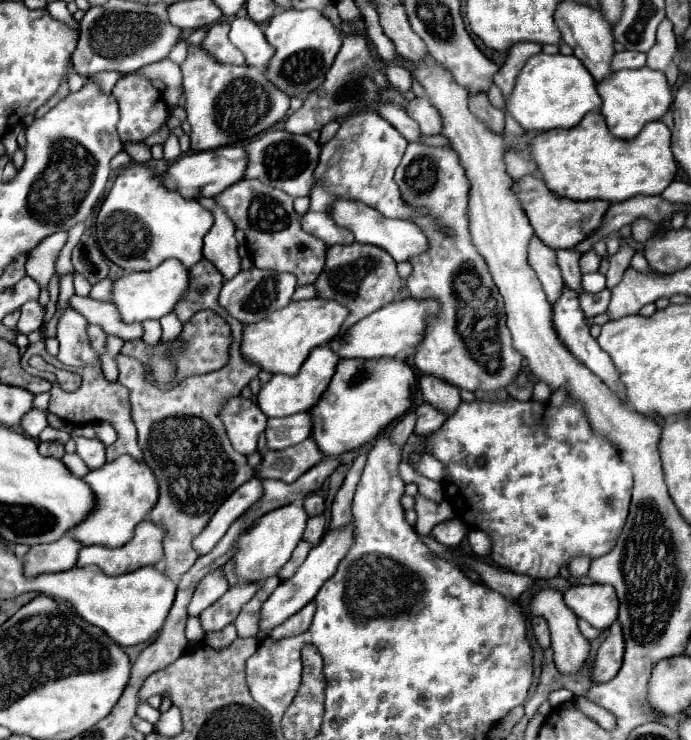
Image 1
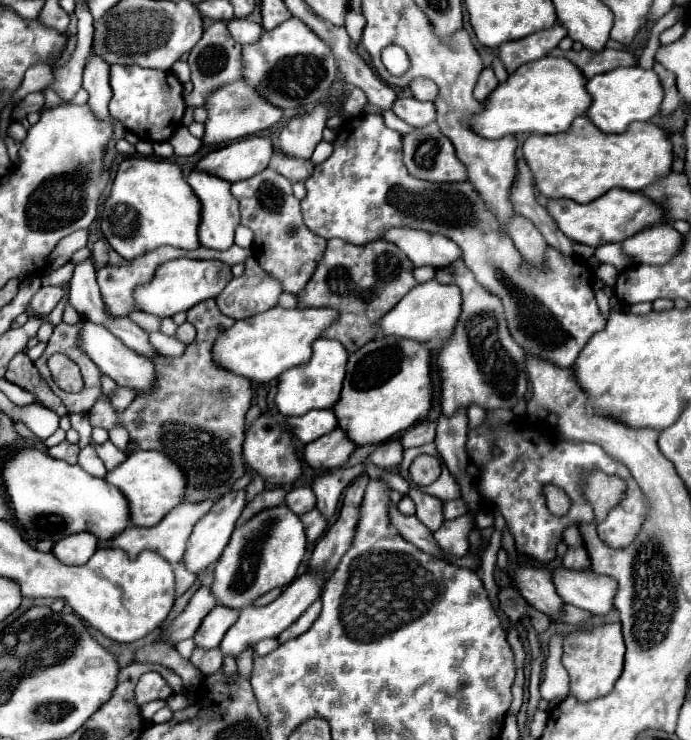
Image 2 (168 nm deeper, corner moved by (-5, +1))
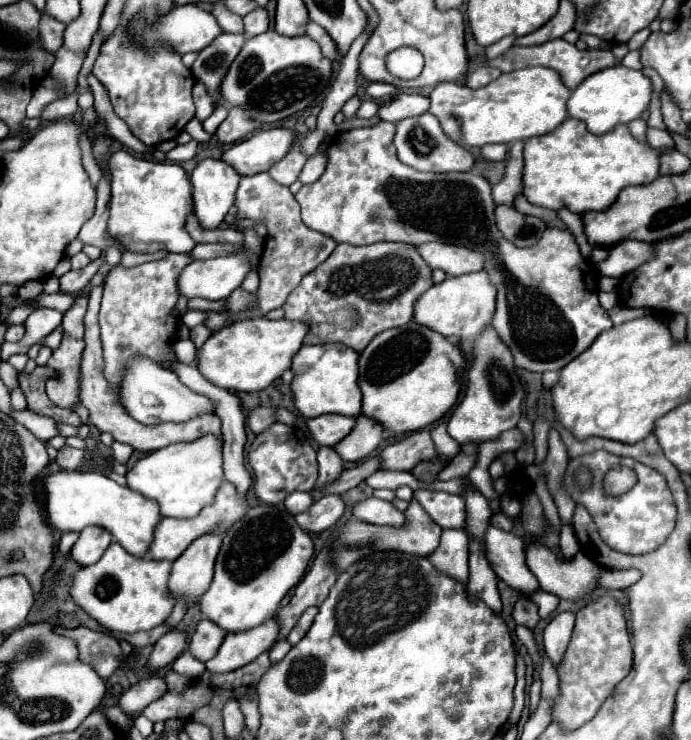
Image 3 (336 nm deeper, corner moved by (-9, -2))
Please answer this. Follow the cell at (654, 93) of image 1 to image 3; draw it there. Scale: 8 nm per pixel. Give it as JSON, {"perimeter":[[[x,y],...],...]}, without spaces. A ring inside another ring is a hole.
{"perimeter":[[[611,66],[607,70],[595,72],[587,76],[571,94],[567,102],[567,114],[571,118],[583,120],[591,134],[605,134],[613,130],[617,124],[627,124],[639,118],[651,100],[651,80],[645,78],[639,70],[631,70],[625,66]]]}

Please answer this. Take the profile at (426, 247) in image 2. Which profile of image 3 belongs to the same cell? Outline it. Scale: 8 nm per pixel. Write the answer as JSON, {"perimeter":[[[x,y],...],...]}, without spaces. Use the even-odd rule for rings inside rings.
{"perimeter":[[[427,242],[417,246],[417,250],[431,268],[441,268],[449,276],[461,276],[483,270],[483,254],[479,254],[477,250],[467,250],[465,246]]]}

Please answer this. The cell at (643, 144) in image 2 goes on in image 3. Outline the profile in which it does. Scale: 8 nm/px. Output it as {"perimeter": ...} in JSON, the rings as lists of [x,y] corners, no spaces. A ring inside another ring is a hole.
{"perimeter":[[[567,118],[551,134],[525,142],[523,166],[523,196],[533,206],[555,212],[567,208],[575,214],[585,214],[609,208],[625,186],[655,180],[659,176],[659,152],[637,142],[627,126],[615,126],[611,134],[595,136],[587,132],[583,122]]]}

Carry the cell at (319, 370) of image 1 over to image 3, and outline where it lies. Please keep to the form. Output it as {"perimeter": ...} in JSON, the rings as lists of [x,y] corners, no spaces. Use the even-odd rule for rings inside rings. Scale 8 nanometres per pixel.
{"perimeter":[[[319,344],[319,346],[303,346],[301,350],[297,350],[297,354],[293,356],[293,364],[291,370],[295,372],[291,390],[295,394],[295,408],[299,410],[301,416],[305,418],[313,418],[319,414],[343,414],[343,416],[353,416],[357,418],[361,414],[361,390],[357,386],[357,378],[359,378],[359,354],[343,344]]]}

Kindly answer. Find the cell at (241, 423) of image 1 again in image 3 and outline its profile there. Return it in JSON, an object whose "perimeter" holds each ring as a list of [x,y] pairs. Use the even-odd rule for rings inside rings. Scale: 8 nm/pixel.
{"perimeter":[[[275,422],[271,428],[267,428],[265,432],[255,436],[255,440],[249,448],[249,464],[255,474],[255,482],[253,482],[255,496],[263,504],[277,506],[295,490],[309,492],[315,488],[317,452],[301,430],[291,428],[287,424]]]}

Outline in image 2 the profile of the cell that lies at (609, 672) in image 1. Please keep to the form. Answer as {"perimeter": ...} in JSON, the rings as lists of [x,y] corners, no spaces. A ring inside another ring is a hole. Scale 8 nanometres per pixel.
{"perimeter":[[[601,625],[589,633],[571,633],[563,641],[563,665],[571,677],[571,695],[589,701],[607,695],[623,671],[623,633],[621,625]]]}

